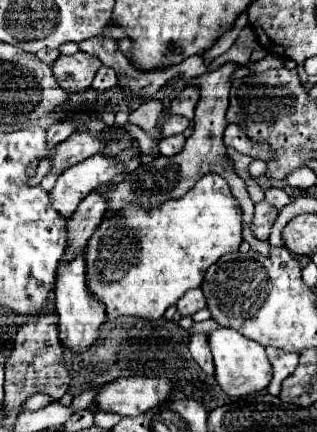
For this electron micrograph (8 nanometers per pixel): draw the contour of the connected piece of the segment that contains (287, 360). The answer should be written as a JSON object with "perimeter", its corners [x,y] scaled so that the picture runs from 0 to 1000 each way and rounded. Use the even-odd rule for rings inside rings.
{"perimeter":[[[842,801],[842,824],[849,824],[849,838],[861,843],[861,880],[855,889],[842,894],[842,907],[874,917],[880,903],[886,903],[886,884],[924,866],[924,856],[937,852],[937,833],[943,833],[943,819],[899,819],[886,815],[880,806],[861,806],[861,801]]]}

